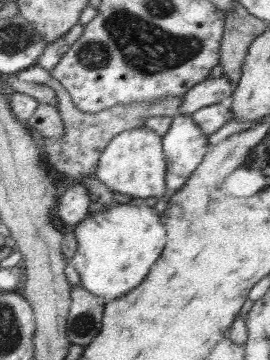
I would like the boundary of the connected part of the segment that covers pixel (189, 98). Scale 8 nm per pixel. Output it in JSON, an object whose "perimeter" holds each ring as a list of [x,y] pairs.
{"perimeter":[[[226,76],[209,77],[195,84],[182,97],[179,114],[194,114],[196,110],[211,104],[218,104],[233,93],[234,86]]]}

